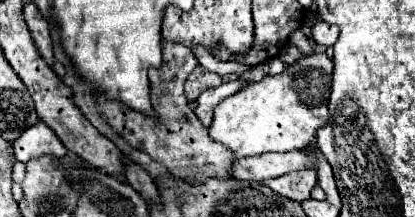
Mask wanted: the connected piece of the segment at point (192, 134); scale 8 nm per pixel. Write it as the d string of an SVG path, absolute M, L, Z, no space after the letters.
M163 39L163 67L161 69L151 69L149 71L149 81L151 81L151 103L153 109L159 115L159 121L153 121L141 113L135 113L123 105L119 105L117 101L109 101L105 97L97 97L97 109L99 113L107 119L109 125L113 125L113 129L135 149L147 153L153 161L165 165L175 177L181 177L193 185L203 185L207 179L231 179L231 167L235 163L233 153L229 153L229 149L225 149L225 145L219 145L217 141L213 141L209 137L207 127L197 119L197 115L187 107L187 97L183 95L183 83L189 77L189 73L197 67L197 57L193 55L191 49L179 45L179 43L169 43Z

